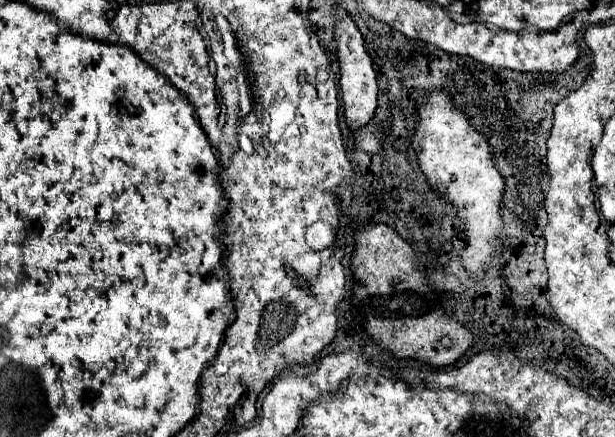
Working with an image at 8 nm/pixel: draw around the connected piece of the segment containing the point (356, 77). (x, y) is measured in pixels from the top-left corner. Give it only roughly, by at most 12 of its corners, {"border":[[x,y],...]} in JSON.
{"border":[[335,5],[335,43],[347,127],[377,107],[377,79],[363,37]]}

